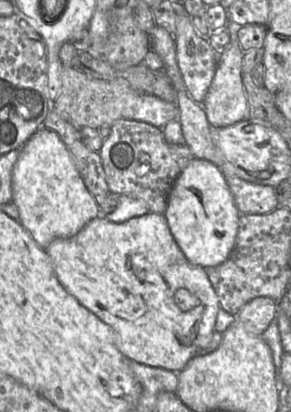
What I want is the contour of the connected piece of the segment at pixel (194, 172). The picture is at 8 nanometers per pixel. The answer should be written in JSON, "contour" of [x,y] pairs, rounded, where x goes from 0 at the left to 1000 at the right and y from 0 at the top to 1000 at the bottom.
{"contour":[[[680,383],[653,391],[595,447],[560,519],[595,578],[653,638],[746,648],[790,619],[828,519],[766,415],[732,393]]]}

